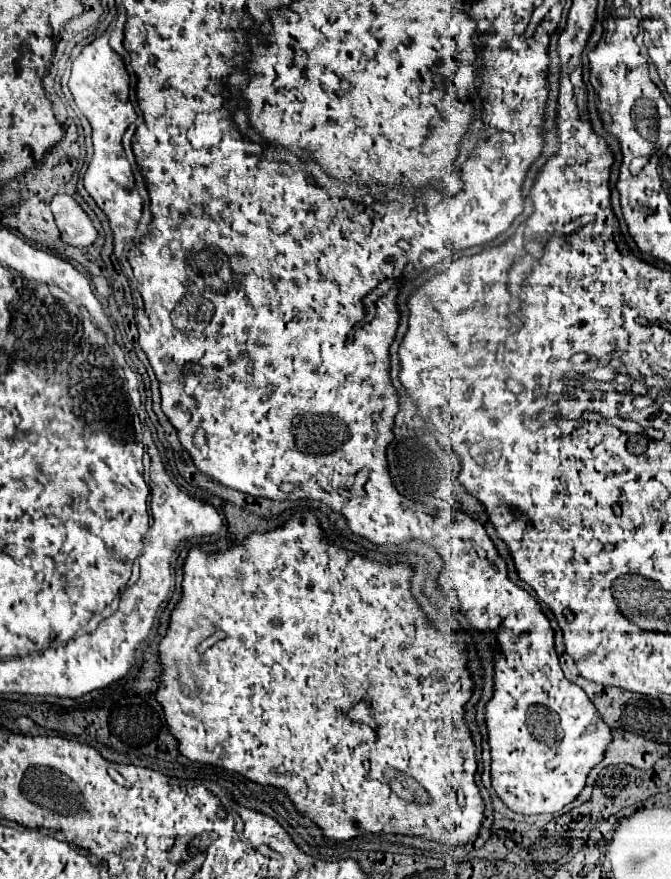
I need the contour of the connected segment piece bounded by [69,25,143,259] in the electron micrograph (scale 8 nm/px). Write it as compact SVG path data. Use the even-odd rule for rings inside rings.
M109 25L103 35L89 43L81 51L81 55L73 61L73 71L71 71L73 81L69 79L69 91L75 99L75 105L91 125L93 149L95 149L89 169L83 177L83 185L89 197L109 219L115 243L113 255L119 259L125 251L125 245L137 233L137 221L141 219L143 199L135 189L131 163L127 161L121 143L127 127L137 120L137 112L129 101L129 73L125 69L123 57L110 46L110 36L114 26Z

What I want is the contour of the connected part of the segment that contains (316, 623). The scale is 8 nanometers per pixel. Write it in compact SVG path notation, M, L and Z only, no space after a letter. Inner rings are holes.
M295 513L285 525L265 533L251 533L245 541L235 547L229 547L227 551L205 553L199 547L189 549L187 559L183 563L183 595L169 617L167 635L159 643L161 675L155 693L157 701L165 711L167 729L177 739L179 753L191 761L219 765L229 771L241 773L253 783L283 789L293 801L295 809L315 821L327 841L347 841L365 833L383 831L393 835L423 837L427 841L447 845L449 849L473 843L483 823L485 803L475 785L475 745L471 729L465 723L463 707L473 695L475 681L467 668L465 641L455 636L450 639L431 625L431 621L411 593L411 577L413 569L407 563L385 565L333 545L325 537L319 519L313 513ZM217 629L225 631L227 639L215 643L205 653L197 653L197 645L203 639L211 637ZM363 695L371 697L371 709L377 719L377 729L371 729L363 723L355 723L343 713L347 707L353 705L353 701L361 699Z

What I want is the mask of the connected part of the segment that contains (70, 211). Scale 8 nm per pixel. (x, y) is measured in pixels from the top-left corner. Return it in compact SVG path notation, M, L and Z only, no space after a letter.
M59 193L51 201L51 211L55 215L55 225L61 233L61 241L73 247L89 247L97 239L97 231L91 219L77 205L77 201L65 193Z

